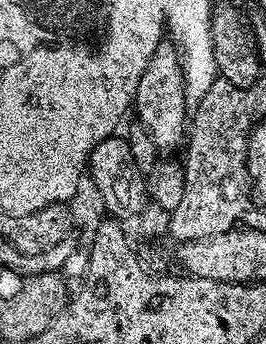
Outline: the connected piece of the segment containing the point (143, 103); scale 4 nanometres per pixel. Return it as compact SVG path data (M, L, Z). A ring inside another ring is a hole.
M163 43L147 63L147 67L137 84L135 98L135 113L137 109L138 119L145 124L150 139L159 148L173 149L180 141L182 144L187 133L187 109L185 113L185 105L187 106L185 73L181 69L178 50L172 44Z

